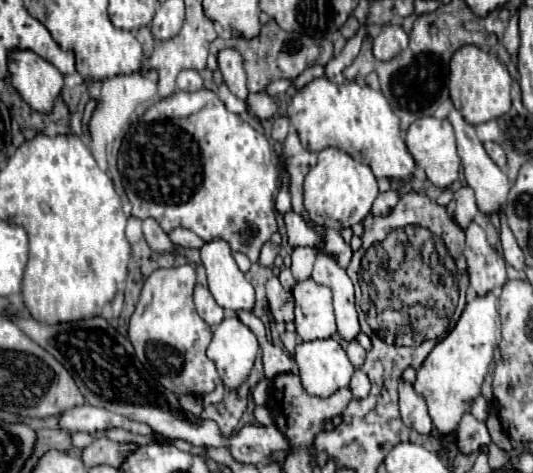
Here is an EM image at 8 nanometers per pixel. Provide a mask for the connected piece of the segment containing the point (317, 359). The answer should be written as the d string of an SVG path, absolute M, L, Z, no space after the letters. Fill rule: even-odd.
M333 338L297 344L295 362L299 366L301 384L307 394L327 398L339 388L349 386L355 372L345 350Z

